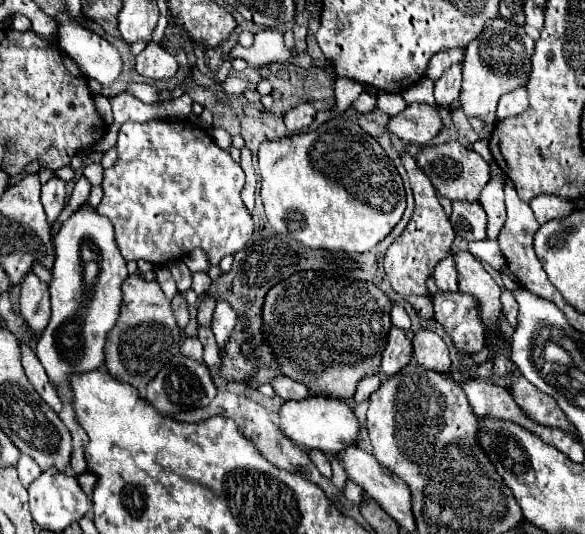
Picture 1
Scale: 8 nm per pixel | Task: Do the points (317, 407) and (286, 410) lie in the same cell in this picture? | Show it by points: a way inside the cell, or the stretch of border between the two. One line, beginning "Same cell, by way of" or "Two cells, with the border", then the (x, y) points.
Same cell, by way of (301, 411)

